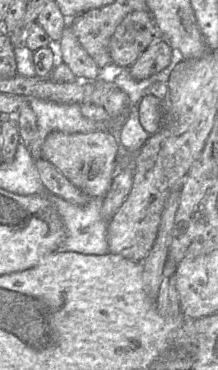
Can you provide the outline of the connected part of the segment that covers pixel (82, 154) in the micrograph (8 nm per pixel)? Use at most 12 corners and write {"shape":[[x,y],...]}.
{"shape":[[49,133],[42,158],[90,198],[105,197],[116,134]]}

